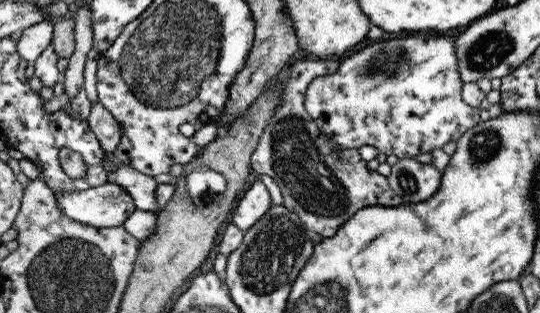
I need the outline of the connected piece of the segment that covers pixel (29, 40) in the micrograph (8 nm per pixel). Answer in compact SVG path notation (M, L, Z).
M46 19L26 27L16 42L16 52L21 59L34 62L37 56L52 41L53 21Z

